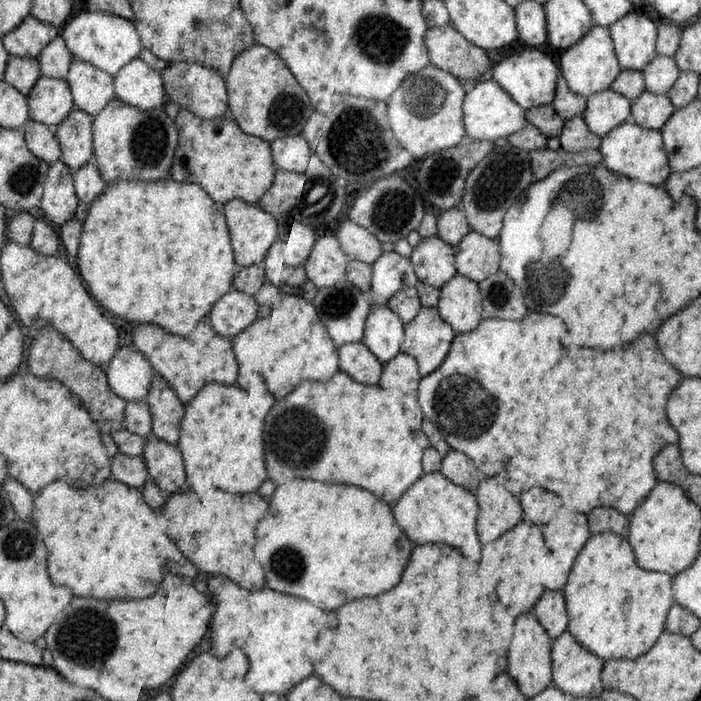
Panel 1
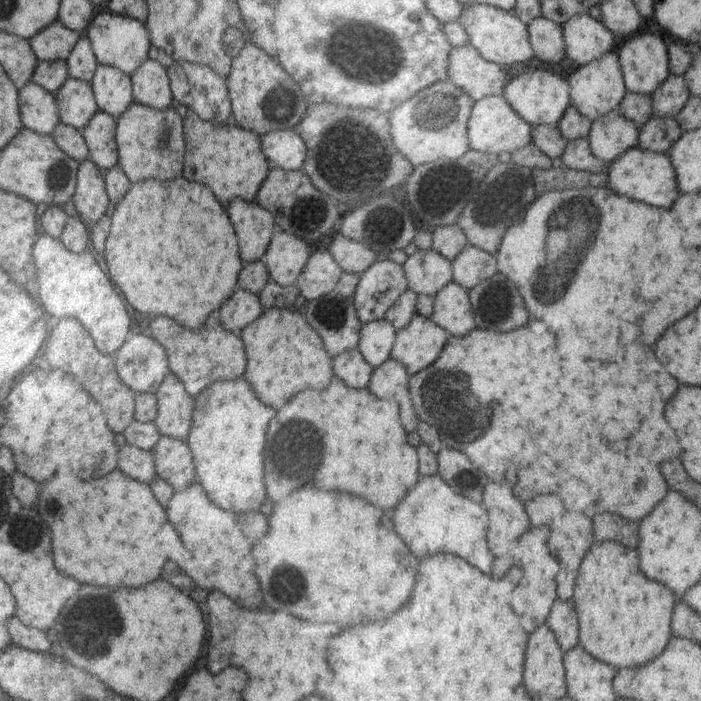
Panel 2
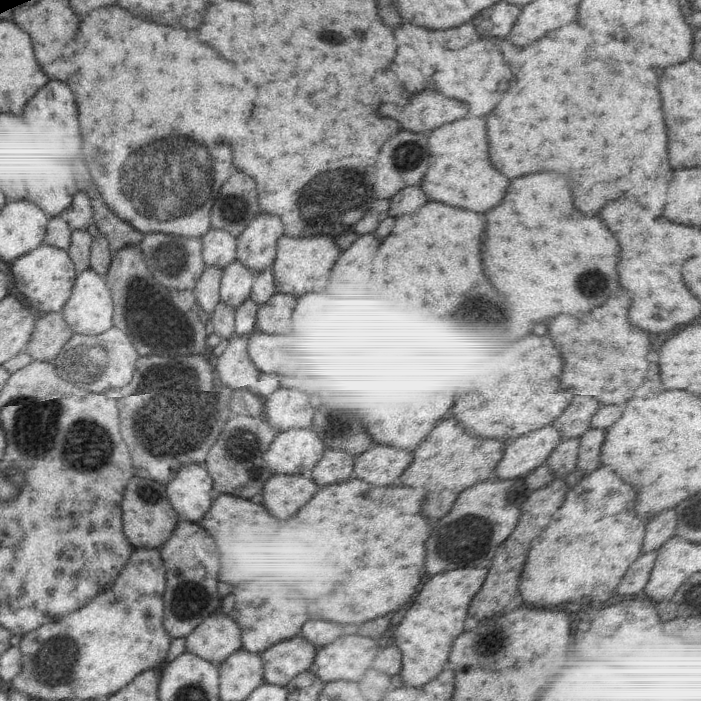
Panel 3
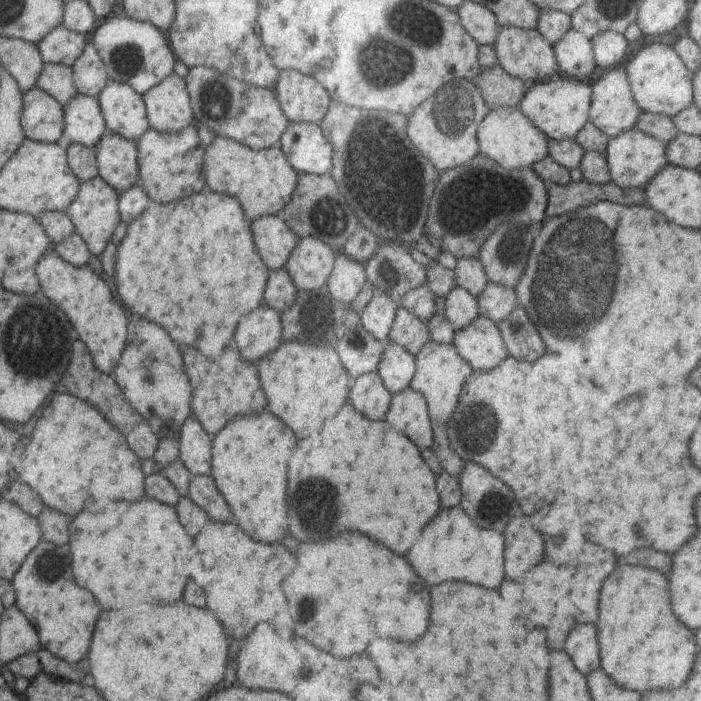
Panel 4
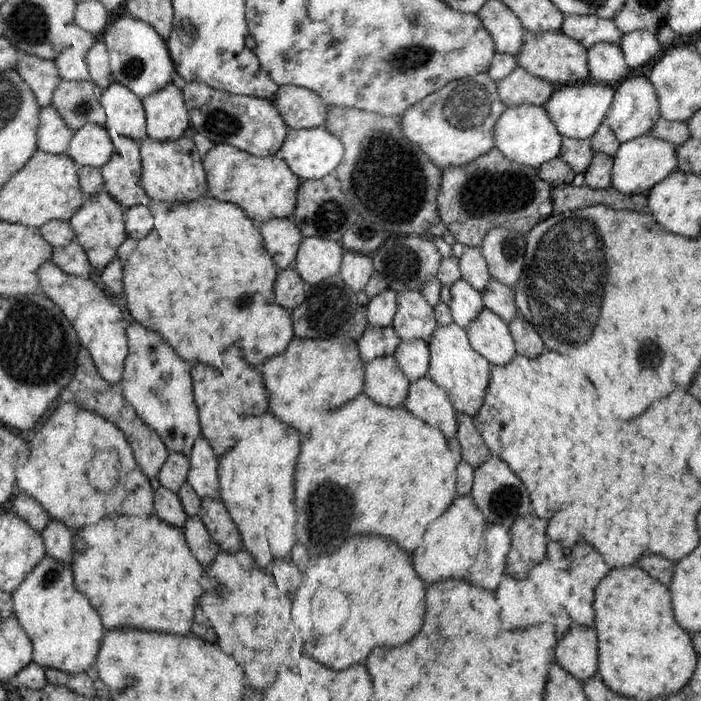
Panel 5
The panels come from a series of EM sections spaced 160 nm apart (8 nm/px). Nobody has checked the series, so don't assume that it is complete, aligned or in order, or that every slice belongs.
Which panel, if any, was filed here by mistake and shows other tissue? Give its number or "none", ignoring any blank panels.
none

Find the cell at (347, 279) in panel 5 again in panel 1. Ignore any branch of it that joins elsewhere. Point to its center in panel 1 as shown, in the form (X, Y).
(328, 266)

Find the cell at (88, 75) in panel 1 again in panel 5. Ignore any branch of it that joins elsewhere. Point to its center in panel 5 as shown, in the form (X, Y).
(125, 112)

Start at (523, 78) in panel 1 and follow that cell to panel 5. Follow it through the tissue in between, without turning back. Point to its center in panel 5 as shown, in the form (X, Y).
(580, 111)

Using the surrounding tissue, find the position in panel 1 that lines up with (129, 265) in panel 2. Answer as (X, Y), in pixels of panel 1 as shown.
(111, 274)

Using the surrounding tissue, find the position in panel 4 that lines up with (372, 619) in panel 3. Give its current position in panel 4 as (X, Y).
(111, 250)

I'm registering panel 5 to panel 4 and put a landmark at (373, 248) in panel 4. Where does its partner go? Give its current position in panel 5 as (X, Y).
(373, 236)

